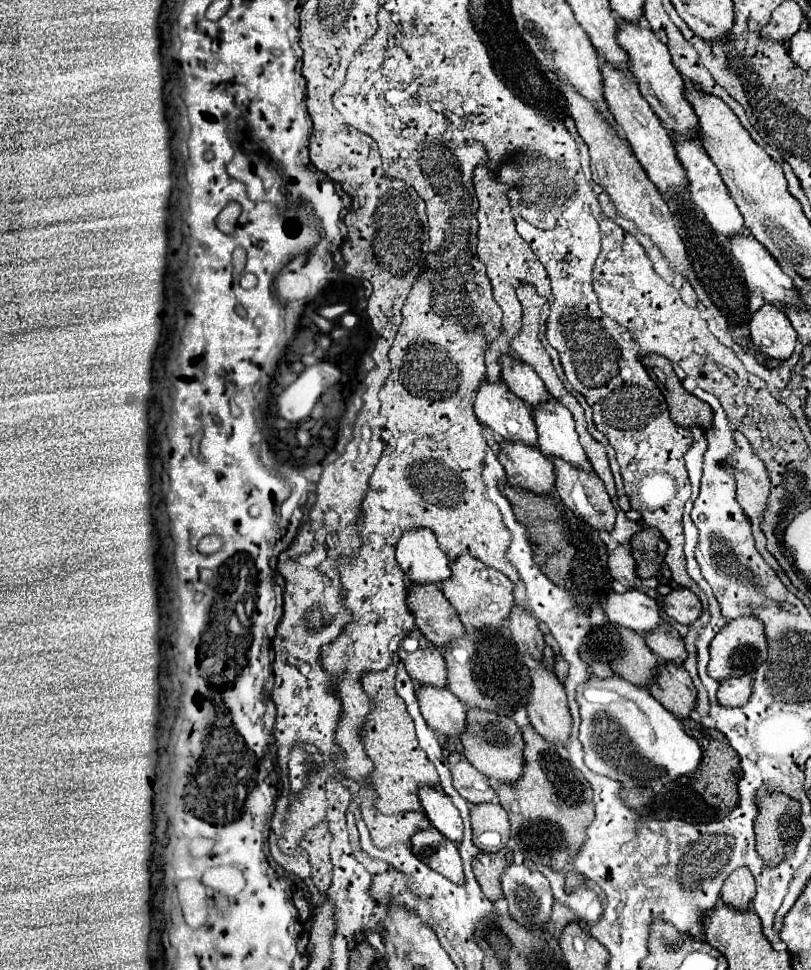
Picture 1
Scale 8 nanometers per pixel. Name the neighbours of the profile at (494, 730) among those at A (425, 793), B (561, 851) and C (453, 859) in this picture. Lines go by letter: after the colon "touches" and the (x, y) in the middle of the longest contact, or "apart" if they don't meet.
A: apart
B: touches (522, 763)
C: apart

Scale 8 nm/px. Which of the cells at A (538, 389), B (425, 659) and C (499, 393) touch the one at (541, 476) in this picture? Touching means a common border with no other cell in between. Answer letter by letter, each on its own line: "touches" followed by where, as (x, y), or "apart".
A: apart
B: apart
C: touches (518, 440)

